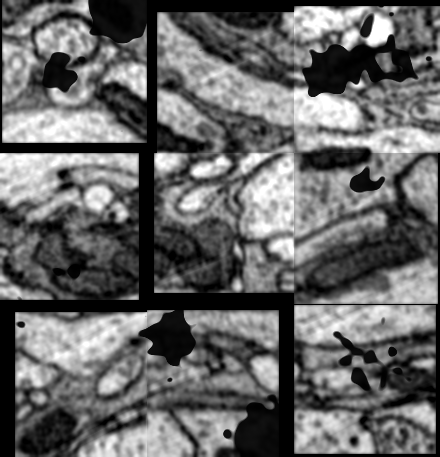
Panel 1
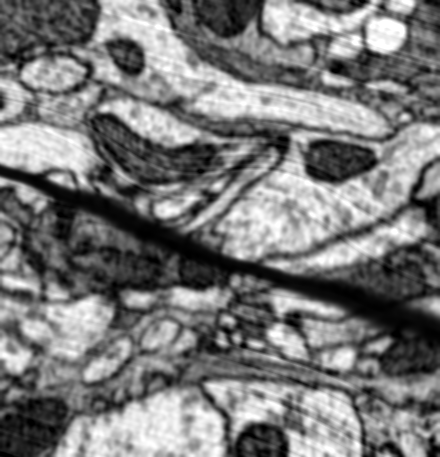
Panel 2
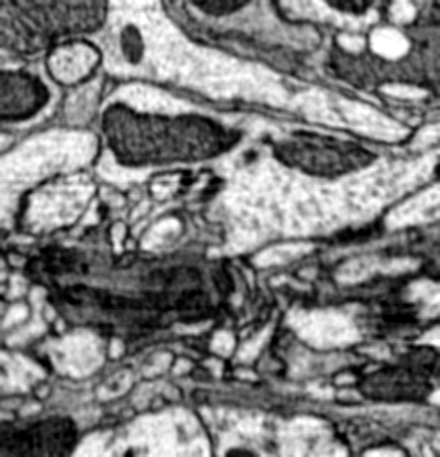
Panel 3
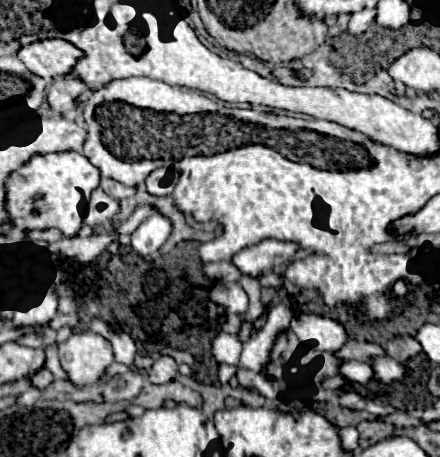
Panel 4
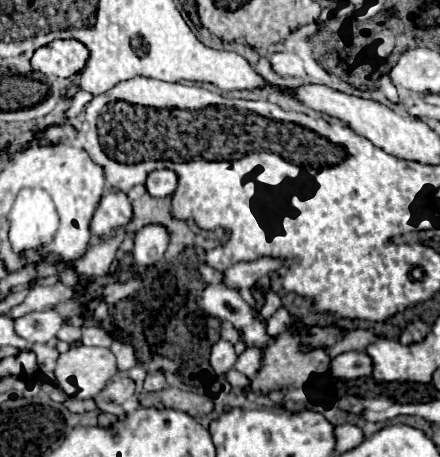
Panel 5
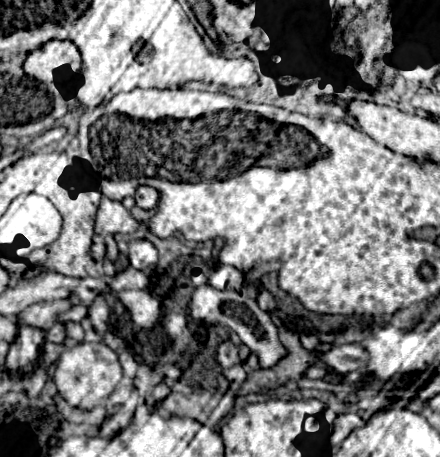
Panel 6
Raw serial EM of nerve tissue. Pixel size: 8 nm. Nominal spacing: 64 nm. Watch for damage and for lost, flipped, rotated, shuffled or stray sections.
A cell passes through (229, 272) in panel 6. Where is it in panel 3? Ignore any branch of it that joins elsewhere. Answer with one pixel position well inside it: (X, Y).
(278, 255)

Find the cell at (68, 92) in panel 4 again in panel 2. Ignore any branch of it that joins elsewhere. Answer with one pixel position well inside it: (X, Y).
(65, 110)

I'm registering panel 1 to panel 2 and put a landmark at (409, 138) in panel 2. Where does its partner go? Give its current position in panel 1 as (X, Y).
(405, 139)

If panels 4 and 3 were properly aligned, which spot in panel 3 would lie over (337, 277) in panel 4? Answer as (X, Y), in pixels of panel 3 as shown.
(348, 276)

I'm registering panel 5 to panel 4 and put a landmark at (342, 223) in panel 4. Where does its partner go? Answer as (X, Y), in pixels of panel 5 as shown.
(344, 221)

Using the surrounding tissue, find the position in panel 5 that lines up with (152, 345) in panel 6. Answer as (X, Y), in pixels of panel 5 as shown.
(151, 344)

